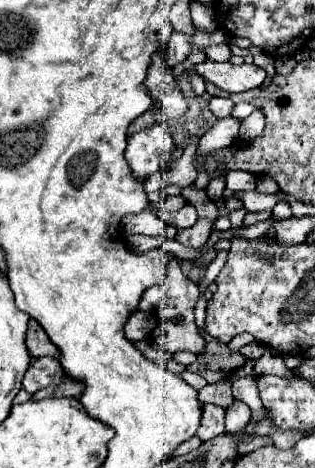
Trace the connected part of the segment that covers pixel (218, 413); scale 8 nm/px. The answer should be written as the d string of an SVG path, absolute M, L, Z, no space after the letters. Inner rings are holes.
M204 405L202 407L202 421L196 431L196 437L200 437L200 441L210 441L216 435L224 433L224 415L226 415L224 407Z

